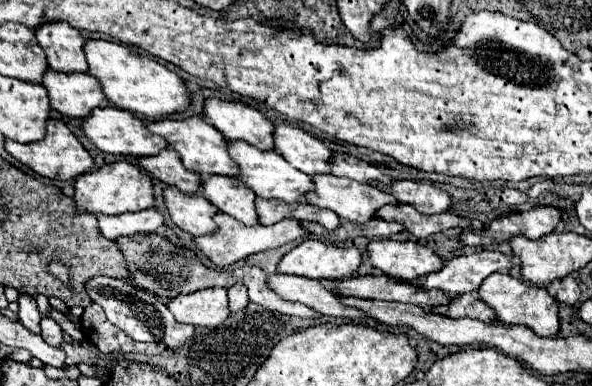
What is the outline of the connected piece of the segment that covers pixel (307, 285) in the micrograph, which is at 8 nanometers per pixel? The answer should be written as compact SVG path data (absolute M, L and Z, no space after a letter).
M273 274L269 276L271 288L285 300L303 302L321 314L329 318L345 318L345 320L367 320L371 322L371 316L359 308L345 306L335 294L323 288L319 280L307 280L303 276L285 276L285 274Z

